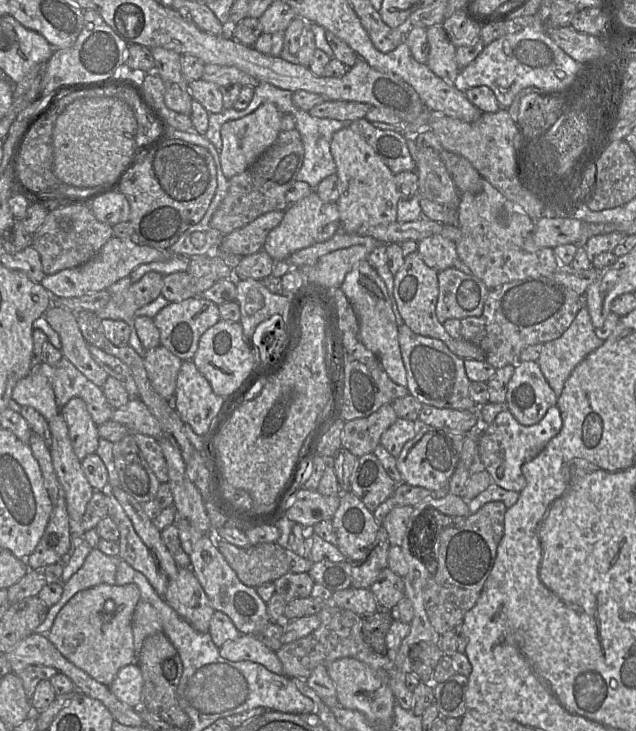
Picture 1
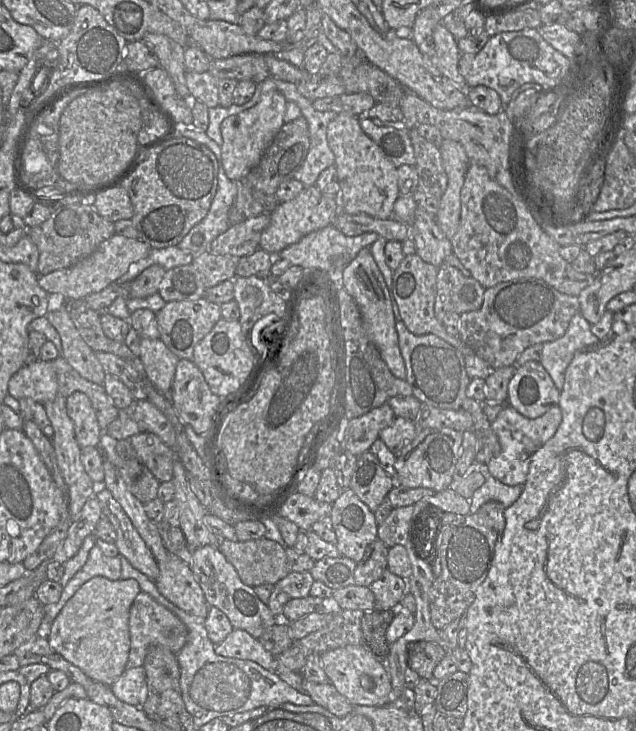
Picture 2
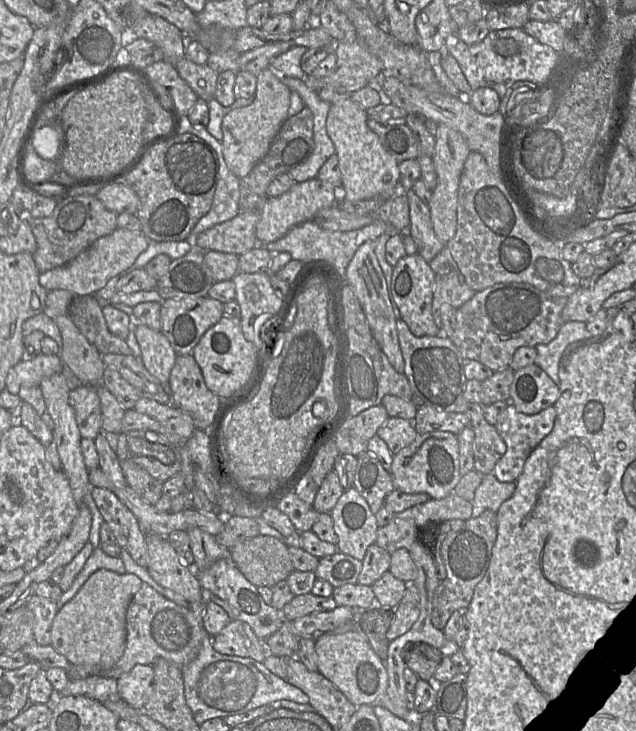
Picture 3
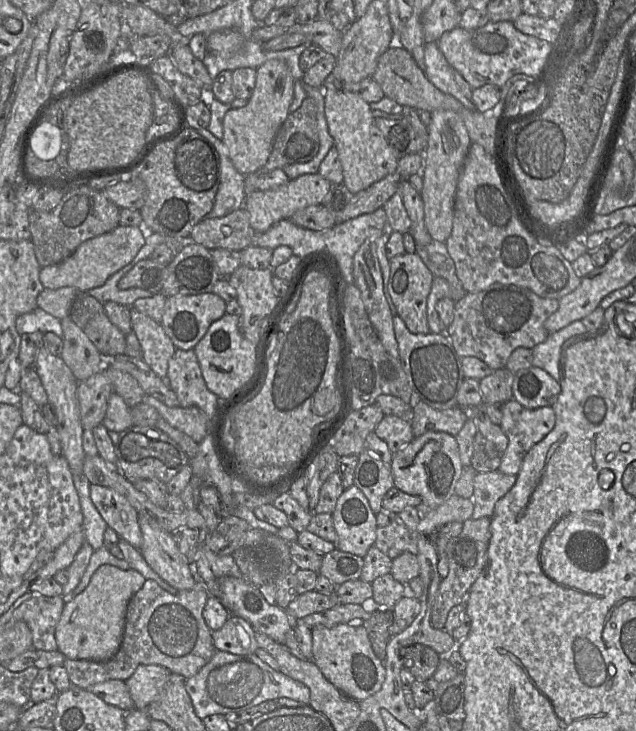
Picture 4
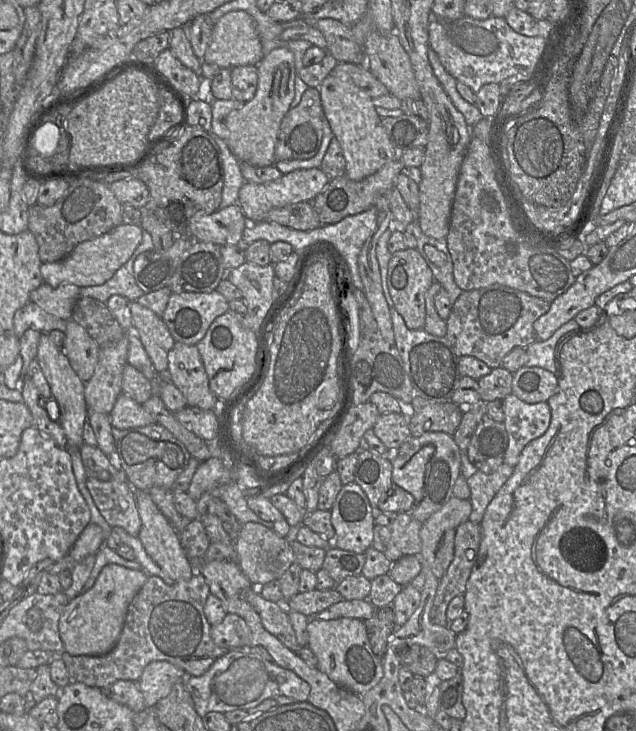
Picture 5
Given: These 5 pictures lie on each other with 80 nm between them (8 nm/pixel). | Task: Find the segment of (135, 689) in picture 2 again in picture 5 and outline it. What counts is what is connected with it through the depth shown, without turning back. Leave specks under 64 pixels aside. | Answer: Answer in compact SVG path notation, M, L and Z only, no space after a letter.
M167 661L149 663L137 681L146 708L153 708L159 700L170 693L177 682L185 681L186 678L184 670L172 663Z

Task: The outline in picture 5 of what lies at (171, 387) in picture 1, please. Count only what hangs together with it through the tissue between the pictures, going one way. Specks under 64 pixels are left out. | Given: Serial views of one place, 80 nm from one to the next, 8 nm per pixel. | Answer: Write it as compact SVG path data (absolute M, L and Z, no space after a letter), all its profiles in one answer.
M137 301L130 303L133 332L139 337L157 373L168 368L168 352L175 340L162 317Z

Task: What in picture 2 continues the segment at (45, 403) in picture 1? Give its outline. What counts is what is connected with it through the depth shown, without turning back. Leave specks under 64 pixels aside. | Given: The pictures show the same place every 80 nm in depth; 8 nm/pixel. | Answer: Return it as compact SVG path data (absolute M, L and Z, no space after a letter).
M38 359L20 368L8 382L8 394L19 400L31 398L45 404L58 395L57 374L53 361Z

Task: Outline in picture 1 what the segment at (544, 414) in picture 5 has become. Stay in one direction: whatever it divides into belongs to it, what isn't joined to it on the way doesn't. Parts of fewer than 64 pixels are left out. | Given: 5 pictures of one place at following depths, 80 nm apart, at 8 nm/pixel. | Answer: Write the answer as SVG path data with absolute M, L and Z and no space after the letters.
M550 407L544 417L536 424L520 424L509 410L497 414L488 426L480 425L478 429L478 454L485 470L500 487L520 493L526 486L522 466L536 458L562 428L559 408Z

